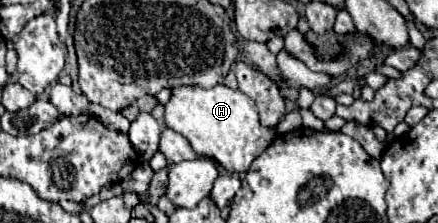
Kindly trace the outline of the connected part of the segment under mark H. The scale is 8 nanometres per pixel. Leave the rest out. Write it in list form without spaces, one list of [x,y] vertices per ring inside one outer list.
[[[199,85],[173,87],[171,99],[165,103],[163,119],[169,129],[187,137],[197,155],[215,159],[229,173],[245,173],[275,139],[275,129],[261,127],[255,101],[225,85],[215,85],[211,89]]]

